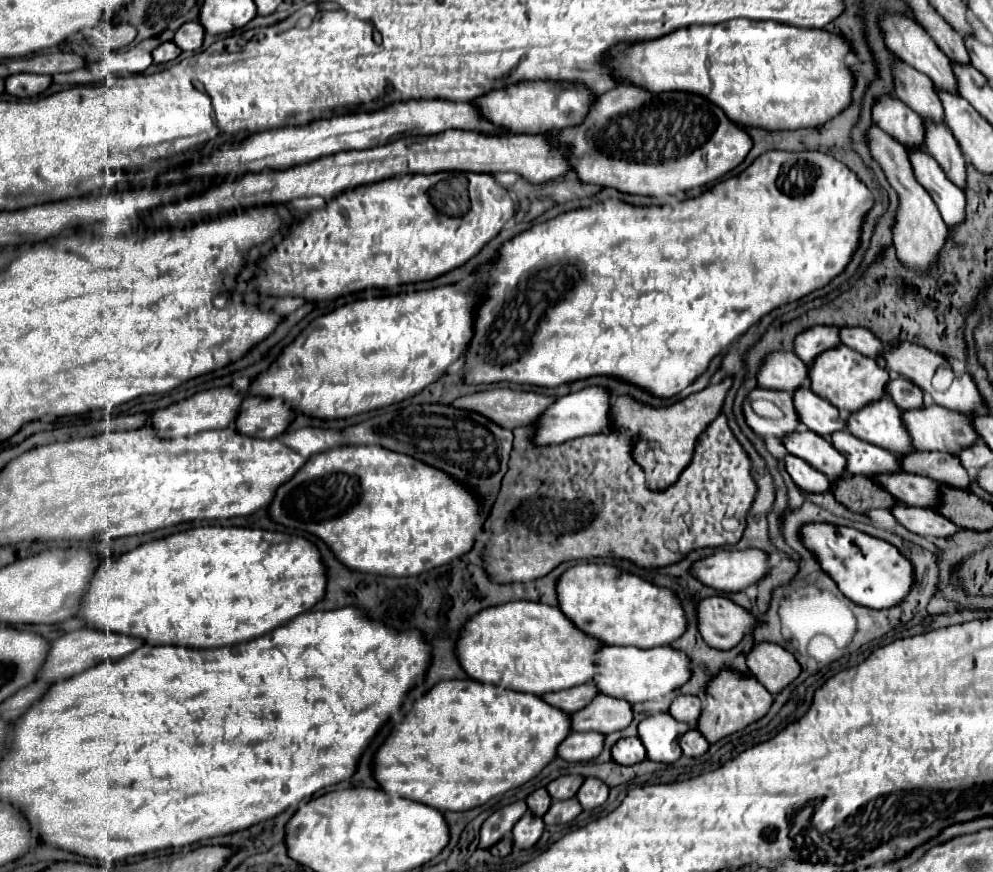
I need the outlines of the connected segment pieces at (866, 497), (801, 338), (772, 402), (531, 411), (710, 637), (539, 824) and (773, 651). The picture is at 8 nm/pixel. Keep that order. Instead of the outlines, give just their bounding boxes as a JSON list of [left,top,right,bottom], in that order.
[[833,475,897,513],[795,325,837,363],[743,387,799,437],[451,389,553,429],[697,595,753,649],[513,811,543,849],[747,643,801,695]]

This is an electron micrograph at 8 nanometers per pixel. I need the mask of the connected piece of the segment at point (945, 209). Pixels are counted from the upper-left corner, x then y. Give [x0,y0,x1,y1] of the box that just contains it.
[907,147,965,225]

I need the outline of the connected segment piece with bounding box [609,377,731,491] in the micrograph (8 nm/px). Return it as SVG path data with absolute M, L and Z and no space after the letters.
M723 379L715 385L709 385L707 389L693 393L681 401L677 401L671 407L649 407L649 405L641 405L631 397L615 397L611 403L611 429L619 429L625 425L633 423L633 429L637 429L637 443L643 443L643 449L633 449L637 463L641 465L641 469L645 471L647 477L647 487L649 489L659 489L663 491L665 487L673 485L673 481L677 481L677 477L681 475L681 471L689 465L693 451L695 451L695 441L697 435L701 435L701 431L705 429L705 425L709 425L719 413L721 413L721 405L725 399L727 389L731 387L731 379Z

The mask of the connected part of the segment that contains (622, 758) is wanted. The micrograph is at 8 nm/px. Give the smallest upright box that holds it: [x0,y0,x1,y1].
[611,737,647,765]

